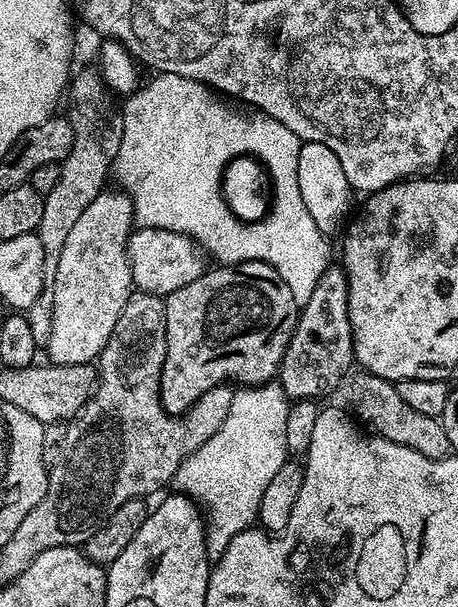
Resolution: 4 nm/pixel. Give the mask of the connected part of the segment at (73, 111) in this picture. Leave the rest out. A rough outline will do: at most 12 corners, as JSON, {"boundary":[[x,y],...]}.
{"boundary":[[96,68],[67,86],[75,143],[44,194],[43,291],[24,314],[38,347],[55,315],[71,226],[106,188],[122,110]]}

